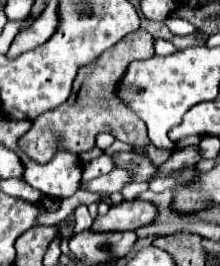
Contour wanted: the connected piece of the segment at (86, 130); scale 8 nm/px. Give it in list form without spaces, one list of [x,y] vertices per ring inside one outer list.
[[[136,30],[124,36],[124,40],[114,44],[114,48],[108,48],[104,54],[100,54],[96,62],[86,64],[78,70],[70,98],[64,104],[60,104],[60,108],[54,108],[52,112],[44,112],[36,120],[32,120],[32,128],[18,140],[18,146],[36,162],[42,164],[52,160],[52,156],[56,156],[60,148],[72,154],[90,150],[94,148],[94,138],[98,132],[110,132],[112,136],[132,144],[134,148],[146,148],[148,157],[154,165],[164,164],[170,158],[170,154],[164,150],[152,148],[146,136],[144,122],[138,120],[136,114],[128,112],[128,108],[124,108],[124,104],[120,104],[120,100],[116,100],[114,96],[116,80],[120,80],[120,76],[126,72],[126,66],[132,60],[144,60],[152,54],[154,54],[154,36],[150,32]]]

